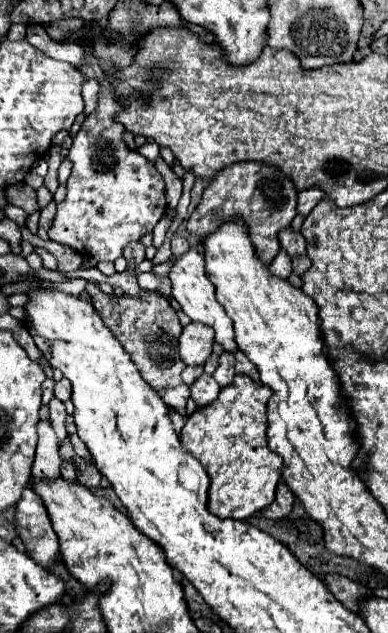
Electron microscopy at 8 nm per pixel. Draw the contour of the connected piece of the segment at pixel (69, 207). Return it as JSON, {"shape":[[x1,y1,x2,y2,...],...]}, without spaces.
{"shape":[[109,79,101,83,95,113,83,121,81,131,73,139,67,155,73,163,67,181,67,199,57,203,57,213,47,231,51,241,73,247,81,255,95,257,97,261,115,261,121,257,125,245,151,233,167,211,161,173,149,159,127,149,121,139,125,129,113,121,113,115,121,111,123,103,109,83]]}

